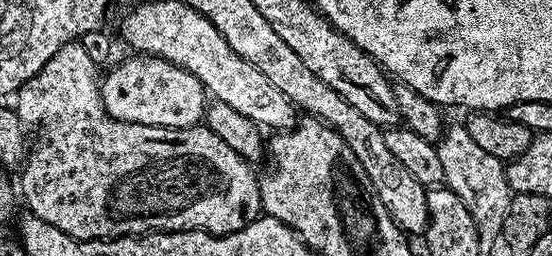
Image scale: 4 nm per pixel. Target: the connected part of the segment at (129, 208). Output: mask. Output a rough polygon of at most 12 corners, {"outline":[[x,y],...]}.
{"outline":[[81,41],[16,92],[29,214],[227,235],[259,176],[205,125],[114,119]]}

